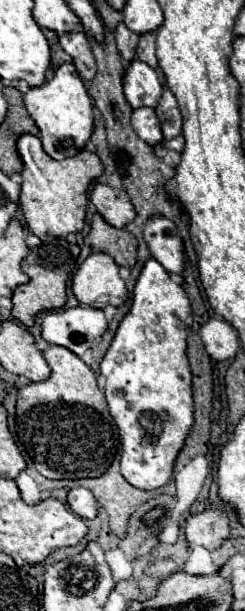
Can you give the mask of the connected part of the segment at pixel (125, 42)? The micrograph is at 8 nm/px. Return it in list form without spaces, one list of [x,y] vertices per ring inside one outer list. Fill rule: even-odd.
[[[119,23],[117,29],[115,29],[115,41],[117,41],[117,49],[121,51],[123,59],[133,61],[135,59],[135,49],[137,49],[137,43],[139,43],[139,35],[129,31],[123,23]]]

